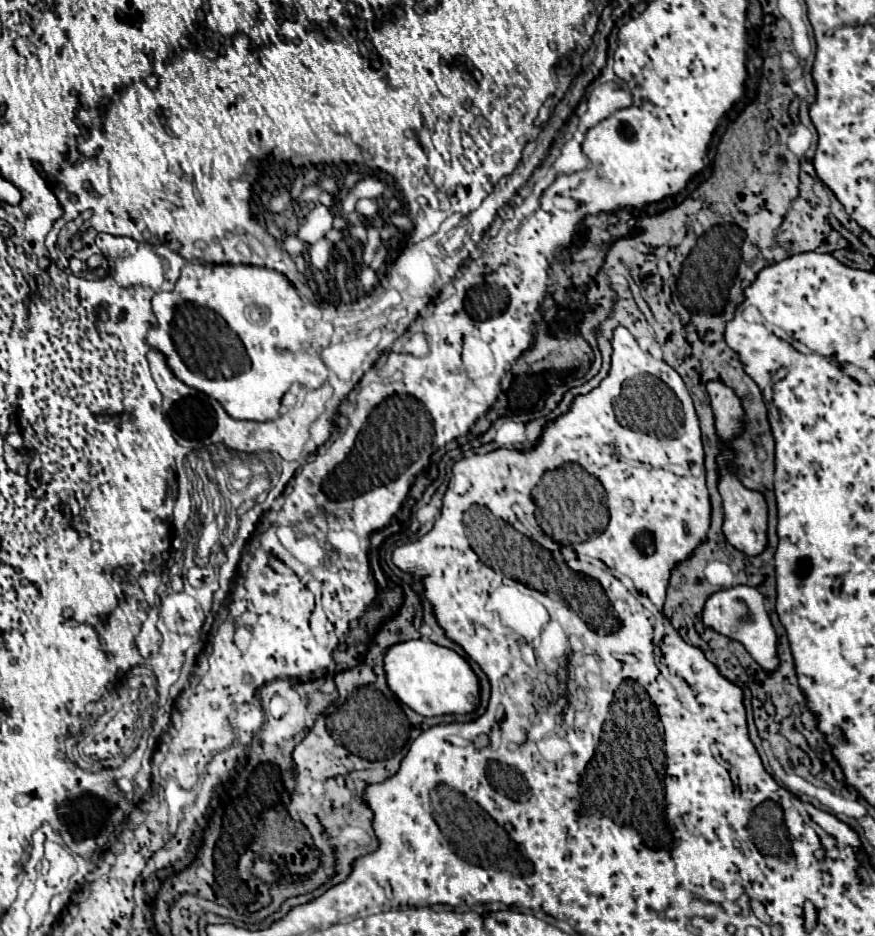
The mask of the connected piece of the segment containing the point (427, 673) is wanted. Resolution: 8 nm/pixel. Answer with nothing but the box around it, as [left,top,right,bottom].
[385,639,479,717]

